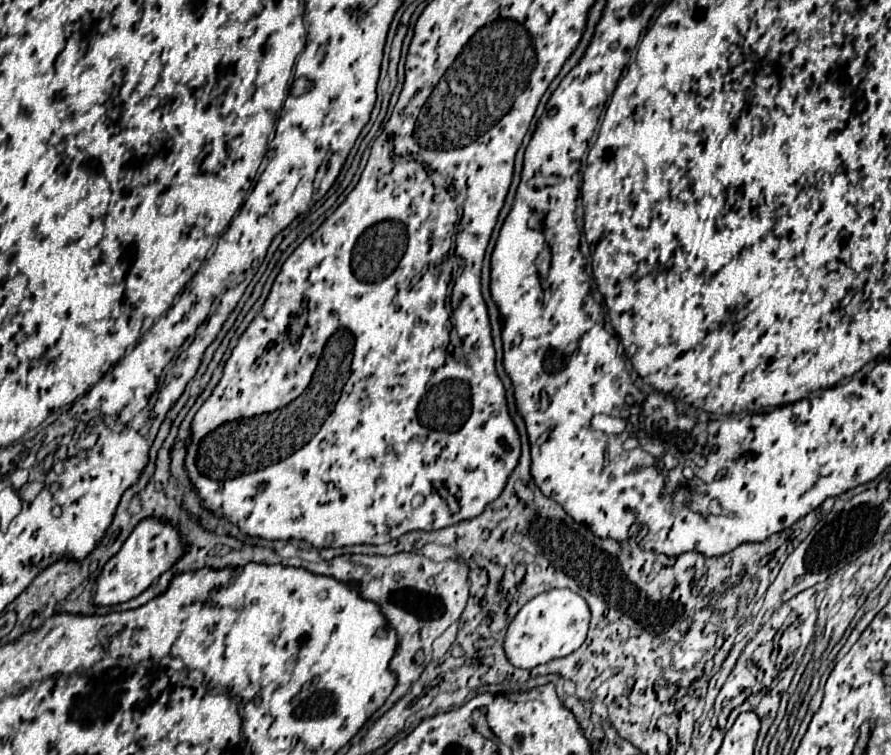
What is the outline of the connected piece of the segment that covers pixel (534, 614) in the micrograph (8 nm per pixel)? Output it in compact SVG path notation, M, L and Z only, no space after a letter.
M567 588L543 592L533 600L529 600L509 624L505 636L505 654L513 666L525 670L569 656L585 642L589 618L591 612L579 594Z

